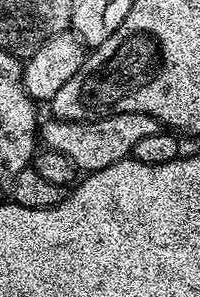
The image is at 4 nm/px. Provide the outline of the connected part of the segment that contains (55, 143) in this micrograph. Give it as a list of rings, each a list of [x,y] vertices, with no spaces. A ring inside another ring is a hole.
[[[116,113],[83,123],[55,118],[51,118],[49,122],[41,124],[41,142],[46,142],[43,144],[49,150],[64,153],[64,157],[68,157],[68,161],[72,161],[82,173],[108,169],[108,165],[116,165],[116,161],[131,158],[139,141],[144,141],[144,137],[157,135],[160,131],[158,119],[148,113]]]

